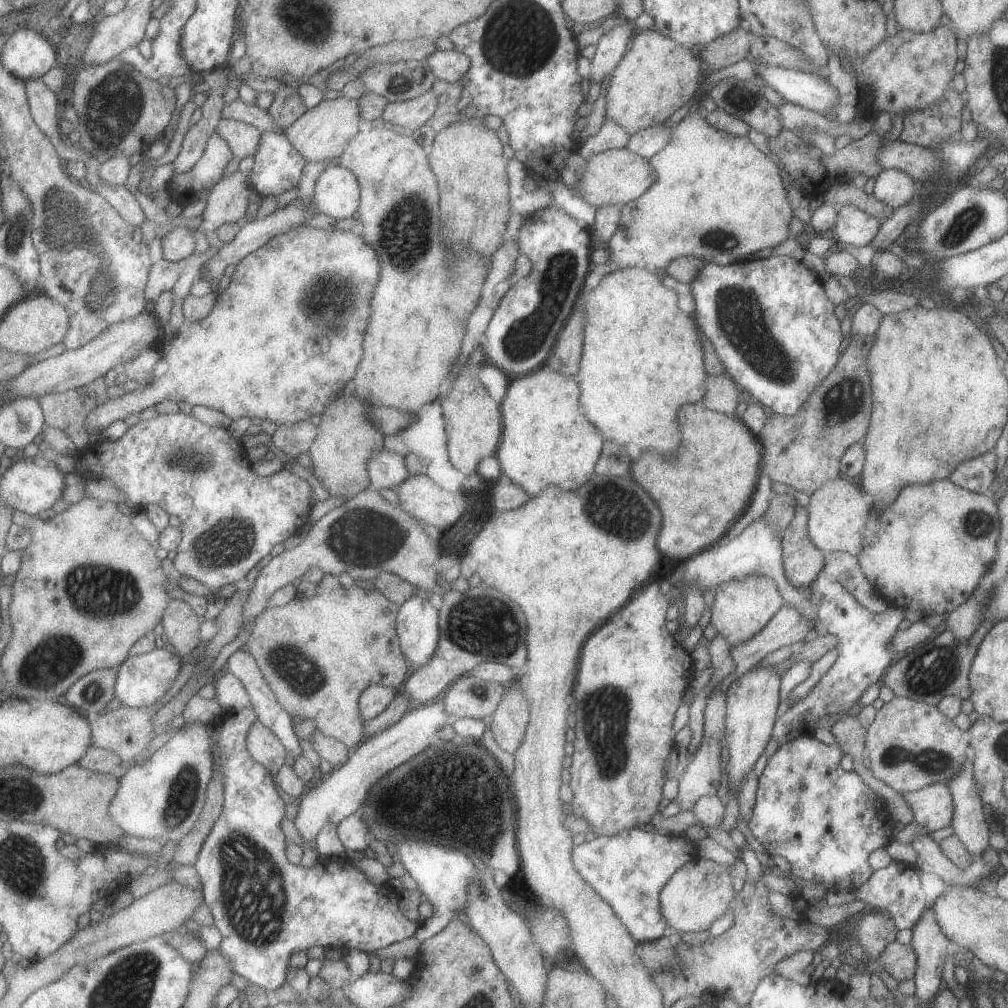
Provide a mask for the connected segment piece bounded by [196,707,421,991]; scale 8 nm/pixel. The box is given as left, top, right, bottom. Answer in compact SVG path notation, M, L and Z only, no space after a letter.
M245 708L244 710L226 710L224 716L220 716L216 720L217 728L217 742L214 743L214 756L215 761L224 769L225 777L227 778L227 799L225 804L225 811L222 818L218 821L218 824L213 828L210 838L206 841L204 848L202 849L200 858L196 866L198 867L201 879L203 880L205 888L205 902L210 906L214 914L217 928L221 931L223 936L222 943L220 945L221 951L232 961L233 969L236 973L247 978L250 983L256 983L266 988L266 990L280 990L286 986L289 982L289 968L290 960L294 956L294 952L297 950L310 950L314 946L324 946L326 948L332 947L340 949L344 952L350 950L366 951L368 954L374 952L374 950L380 950L380 948L388 948L400 940L406 940L406 938L412 938L417 936L417 932L420 930L421 925L414 922L411 918L408 918L406 912L402 908L401 902L403 899L403 892L398 890L394 884L390 881L383 885L376 886L374 882L368 880L368 876L364 872L360 872L358 868L351 866L350 860L339 860L334 862L334 870L332 872L332 866L328 864L320 864L318 868L306 868L302 865L293 864L288 858L288 845L290 841L286 838L286 830L282 826L284 818L286 818L286 802L278 790L279 786L276 786L274 782L274 773L261 762L258 762L249 749L249 734L253 729L253 724L259 719L258 711L252 708Z

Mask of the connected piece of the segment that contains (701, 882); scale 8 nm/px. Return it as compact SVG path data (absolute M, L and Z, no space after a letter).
M698 856L681 866L660 891L661 911L670 927L680 934L708 930L735 900L732 875L726 864Z

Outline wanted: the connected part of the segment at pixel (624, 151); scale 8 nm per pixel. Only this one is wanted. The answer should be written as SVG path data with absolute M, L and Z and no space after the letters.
M627 146L612 149L585 160L585 171L579 180L579 189L574 191L587 203L597 206L625 205L641 197L655 181L655 170L651 168L650 161L642 155L637 155Z

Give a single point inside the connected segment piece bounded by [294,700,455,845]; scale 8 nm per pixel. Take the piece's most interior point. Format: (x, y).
(341, 794)

